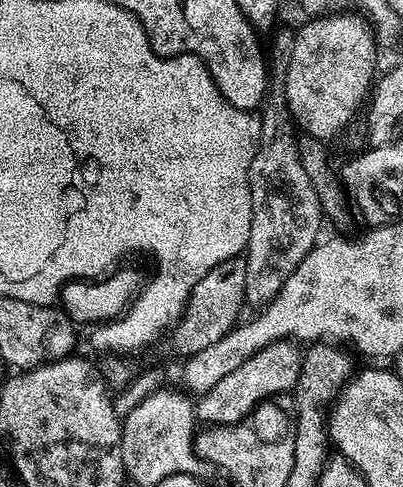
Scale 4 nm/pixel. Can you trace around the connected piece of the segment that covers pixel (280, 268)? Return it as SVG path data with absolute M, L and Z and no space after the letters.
M290 27L280 31L270 44L270 77L268 95L258 112L260 121L260 145L254 158L250 162L248 171L248 189L252 203L252 217L250 218L250 238L246 255L248 255L248 269L242 272L242 287L245 301L253 304L256 310L263 309L282 290L286 278L294 274L294 270L306 258L311 248L316 247L321 239L320 223L325 223L326 217L318 202L318 194L306 174L306 166L302 166L300 146L298 143L298 125L292 119L292 112L288 109L288 99L285 96L285 76L289 69L290 57L294 50L295 31Z

